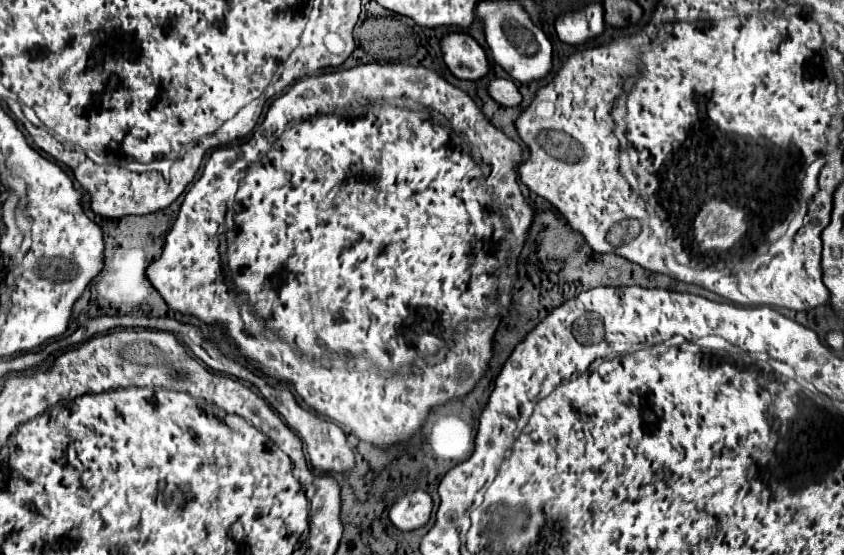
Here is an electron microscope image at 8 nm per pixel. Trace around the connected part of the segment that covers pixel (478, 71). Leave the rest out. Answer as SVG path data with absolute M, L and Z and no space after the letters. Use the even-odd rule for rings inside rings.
M445 33L441 39L443 61L459 79L479 79L489 71L483 47L467 33Z

